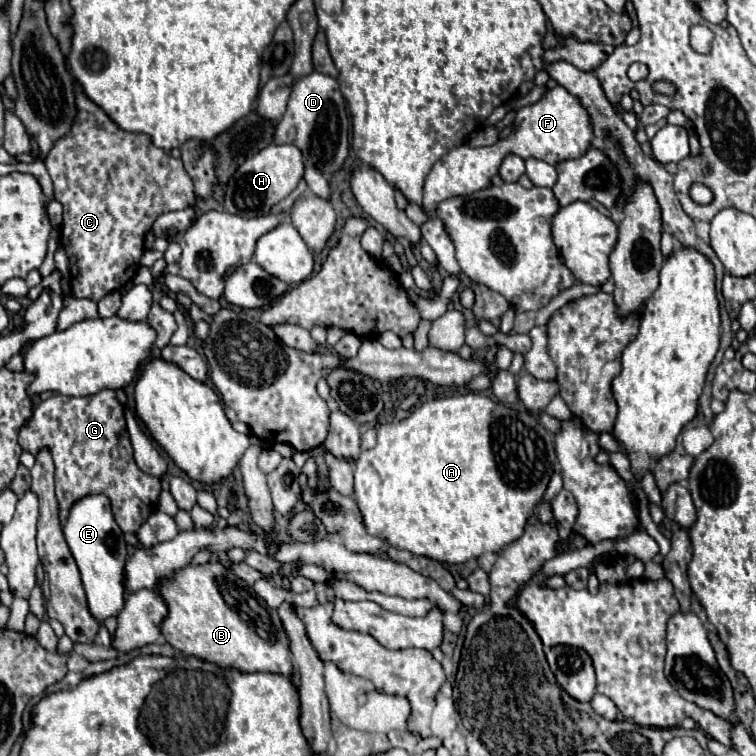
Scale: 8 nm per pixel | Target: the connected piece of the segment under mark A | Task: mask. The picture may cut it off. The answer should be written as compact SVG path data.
M476 392L434 398L414 408L408 418L378 426L378 444L356 460L354 500L368 534L416 556L462 564L484 552L500 552L524 534L526 520L554 474L554 464L554 434L526 410L506 408Z

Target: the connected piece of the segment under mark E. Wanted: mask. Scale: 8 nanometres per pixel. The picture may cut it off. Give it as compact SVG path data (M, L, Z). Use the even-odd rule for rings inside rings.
M90 494L72 504L66 524L64 536L72 550L72 556L80 568L88 608L96 620L106 620L108 616L116 616L124 606L124 564L128 558L124 534L116 524L110 508L110 498L104 494Z

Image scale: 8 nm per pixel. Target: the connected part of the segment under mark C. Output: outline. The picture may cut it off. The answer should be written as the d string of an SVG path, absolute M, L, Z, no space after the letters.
M76 86L76 104L80 104L80 116L76 116L76 124L72 126L72 132L64 140L56 142L56 148L52 148L52 152L48 152L48 160L44 160L44 164L48 168L48 174L50 174L52 182L54 182L54 198L64 206L64 214L62 214L64 222L62 222L62 228L60 228L60 242L62 242L62 246L66 250L68 260L70 260L70 288L72 288L72 296L76 296L76 298L90 298L90 300L98 302L102 296L106 296L108 292L120 290L122 286L126 286L126 282L130 282L136 276L136 272L138 272L136 266L140 266L140 256L144 252L144 236L150 232L150 228L156 222L156 218L166 214L166 212L184 210L188 206L194 206L196 204L196 196L192 192L192 180L184 172L182 160L168 156L162 148L156 148L146 134L126 132L126 136L124 136L124 130L120 130L106 116L106 112L100 106L96 106L92 100L88 100L78 86Z

